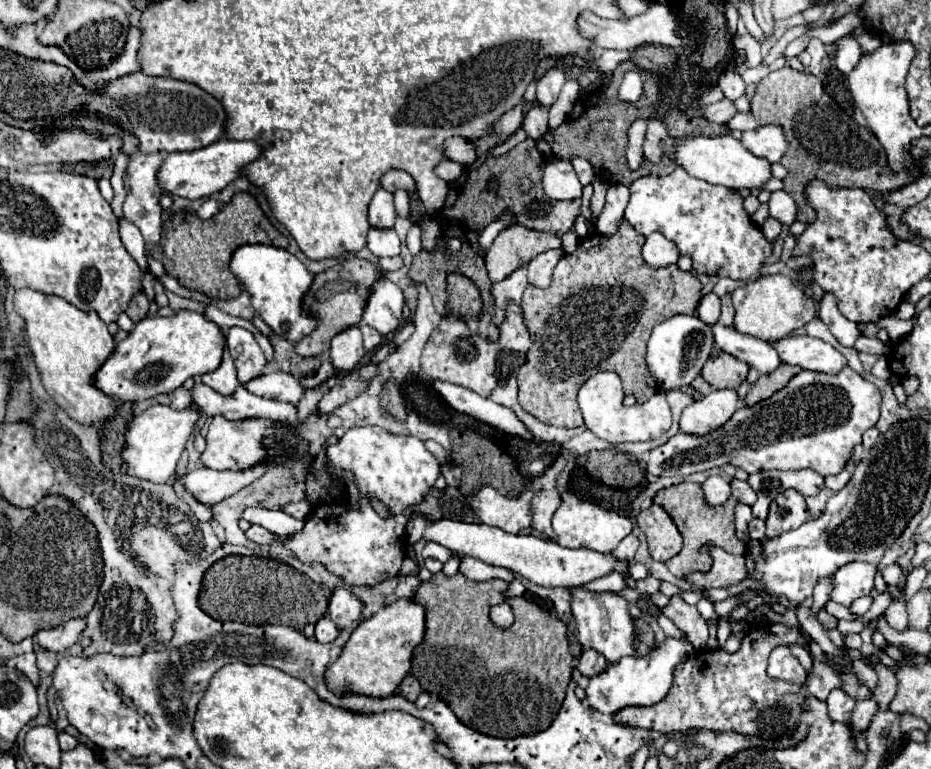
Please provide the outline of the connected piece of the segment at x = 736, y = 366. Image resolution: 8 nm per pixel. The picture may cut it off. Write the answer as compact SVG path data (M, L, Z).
M727 352L713 354L703 366L703 378L713 388L737 388L747 378L749 366Z

